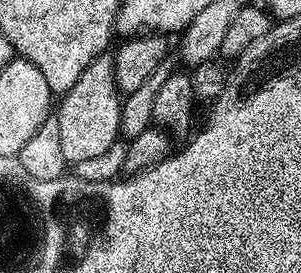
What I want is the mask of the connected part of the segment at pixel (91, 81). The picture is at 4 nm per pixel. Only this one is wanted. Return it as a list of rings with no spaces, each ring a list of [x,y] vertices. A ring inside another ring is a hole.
[[[111,55],[96,56],[74,86],[63,93],[54,112],[54,119],[58,122],[58,134],[61,135],[60,143],[65,163],[75,166],[78,162],[90,161],[100,154],[106,154],[110,146],[118,143],[121,137],[121,103],[122,94],[116,89]]]

